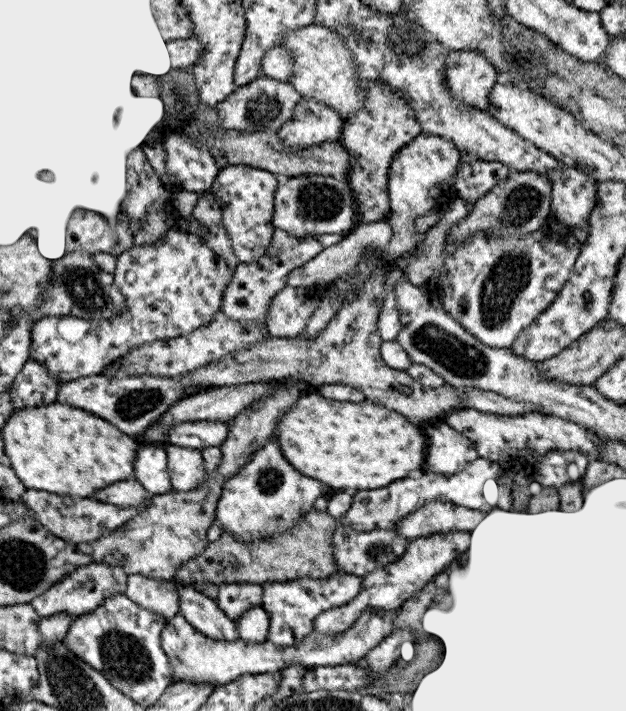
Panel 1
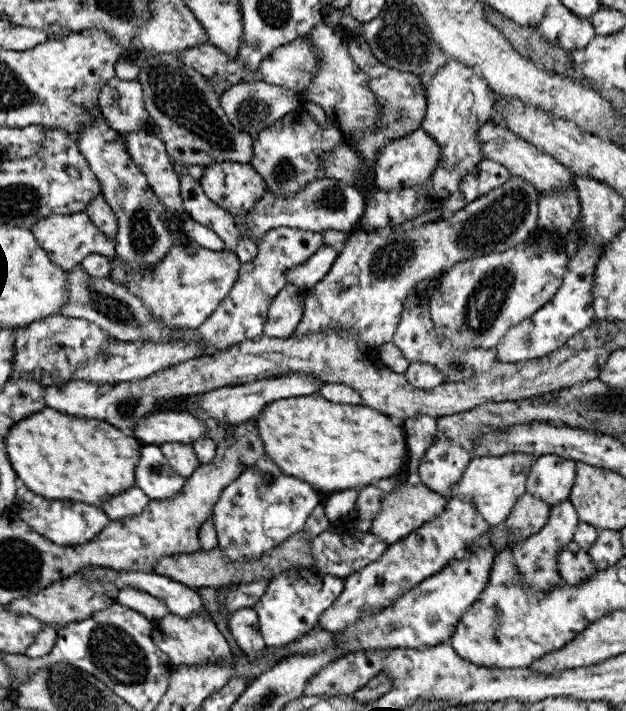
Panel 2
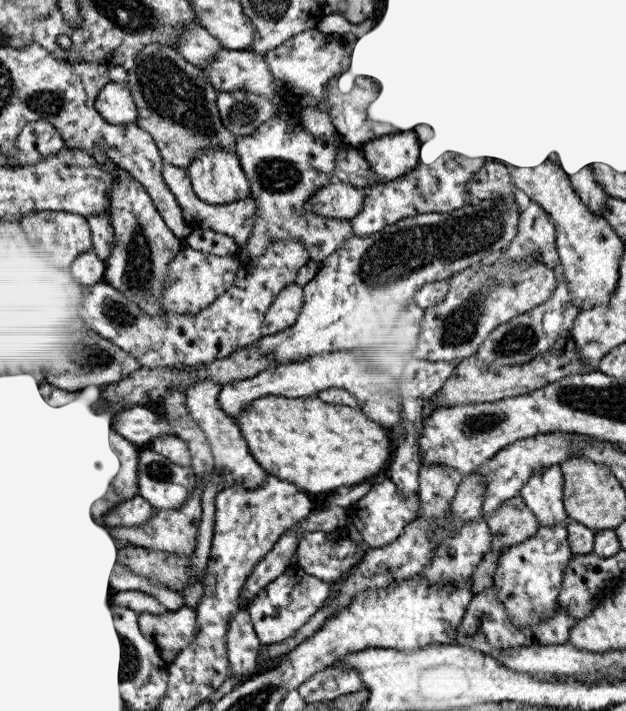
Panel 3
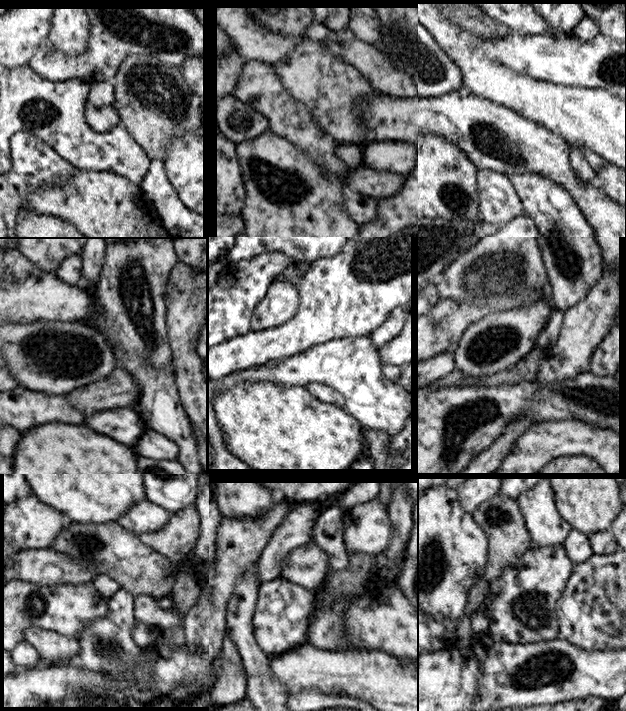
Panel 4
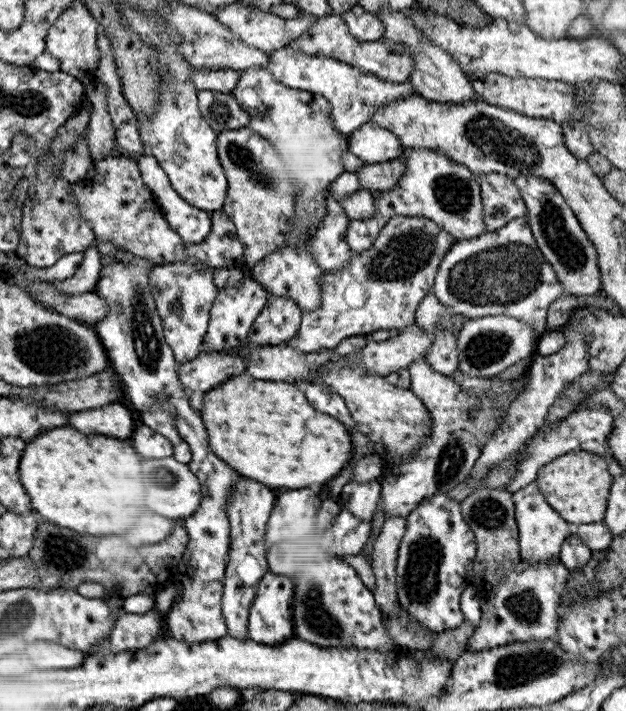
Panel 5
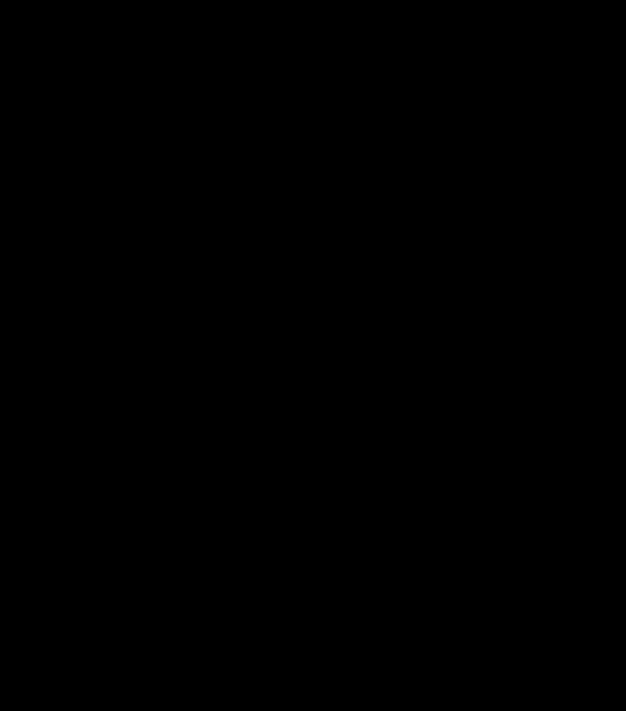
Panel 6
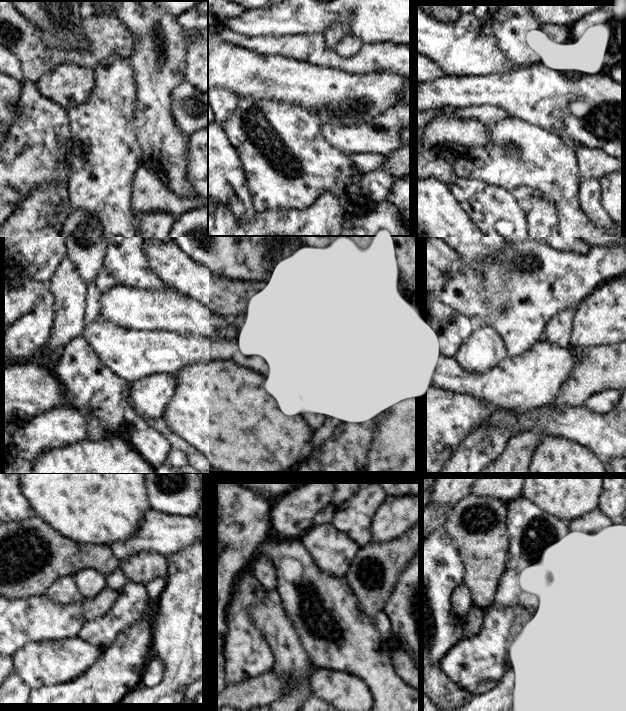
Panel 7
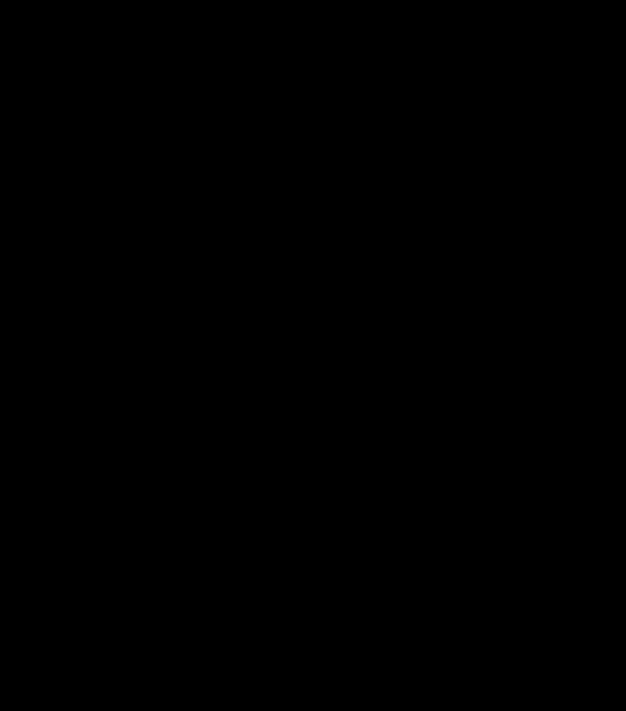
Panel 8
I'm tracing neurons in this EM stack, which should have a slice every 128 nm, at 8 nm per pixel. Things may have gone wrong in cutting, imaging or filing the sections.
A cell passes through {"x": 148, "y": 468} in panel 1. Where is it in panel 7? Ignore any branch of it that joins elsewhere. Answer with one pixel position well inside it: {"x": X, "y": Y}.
{"x": 174, "y": 488}

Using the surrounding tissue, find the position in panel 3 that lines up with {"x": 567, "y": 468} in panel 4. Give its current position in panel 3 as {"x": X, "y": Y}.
{"x": 574, "y": 469}

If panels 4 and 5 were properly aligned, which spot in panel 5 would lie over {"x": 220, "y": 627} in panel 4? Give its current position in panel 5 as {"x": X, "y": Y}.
{"x": 220, "y": 618}

